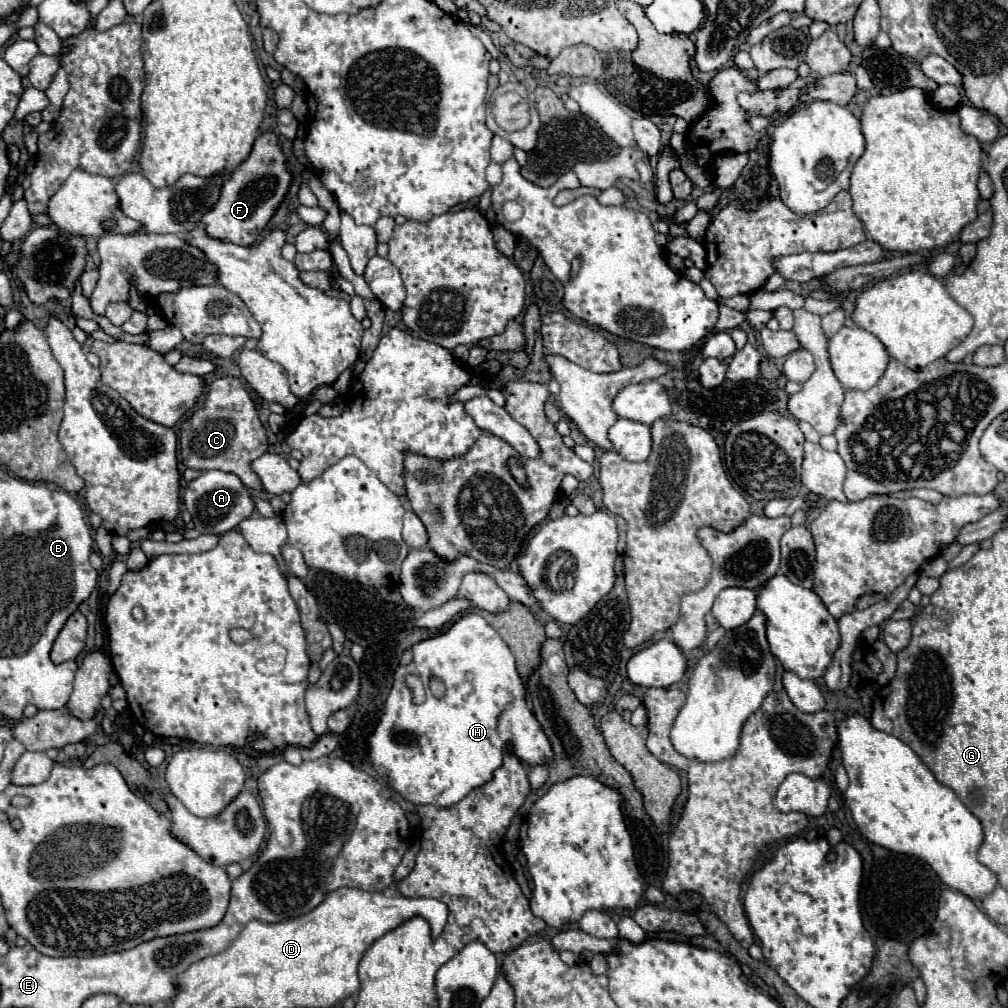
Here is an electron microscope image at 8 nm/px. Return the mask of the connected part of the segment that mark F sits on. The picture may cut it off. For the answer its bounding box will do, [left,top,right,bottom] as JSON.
[200,131,294,247]

